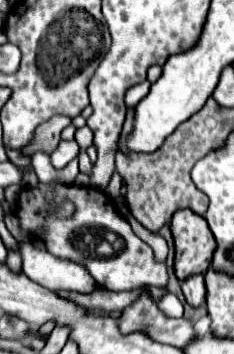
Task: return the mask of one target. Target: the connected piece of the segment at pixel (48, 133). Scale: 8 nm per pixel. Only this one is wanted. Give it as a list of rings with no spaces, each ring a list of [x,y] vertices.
[[[64,116],[50,118],[48,122],[44,122],[36,128],[32,140],[20,152],[24,156],[32,156],[36,152],[52,154],[59,144],[61,132],[66,126],[70,126],[70,118],[64,118]]]

